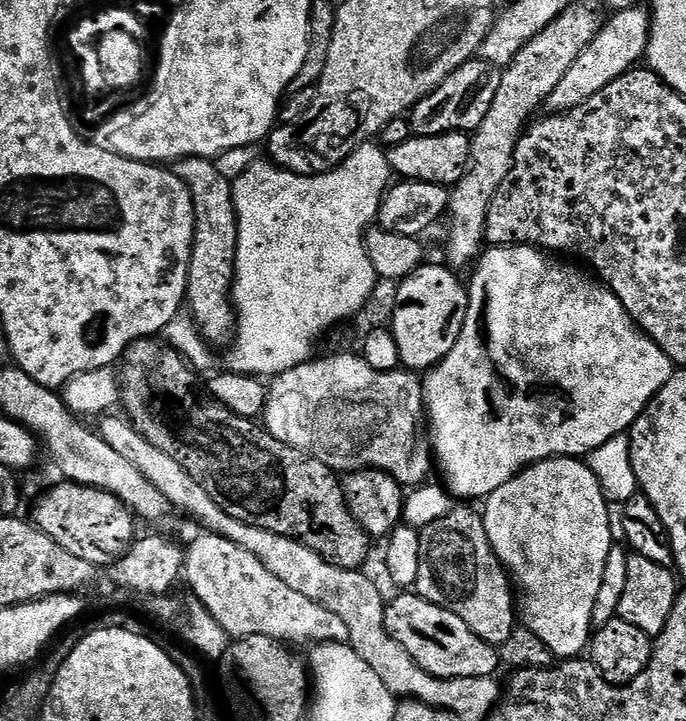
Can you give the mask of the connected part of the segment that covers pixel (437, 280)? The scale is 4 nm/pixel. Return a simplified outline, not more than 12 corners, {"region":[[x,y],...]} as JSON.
{"region":[[425,263],[399,281],[399,363],[435,368],[462,339],[467,290]]}

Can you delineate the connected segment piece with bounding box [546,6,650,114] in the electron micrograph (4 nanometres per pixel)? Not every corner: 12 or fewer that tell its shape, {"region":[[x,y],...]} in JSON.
{"region":[[639,6],[607,17],[548,95],[577,108],[645,59],[650,16]]}

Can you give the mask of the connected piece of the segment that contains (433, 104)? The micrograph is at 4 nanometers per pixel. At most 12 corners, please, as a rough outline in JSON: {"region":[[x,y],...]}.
{"region":[[473,58],[410,114],[411,131],[473,132],[503,73]]}

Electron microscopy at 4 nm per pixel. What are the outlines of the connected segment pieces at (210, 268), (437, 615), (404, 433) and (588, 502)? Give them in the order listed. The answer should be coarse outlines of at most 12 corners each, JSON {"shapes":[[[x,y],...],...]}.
{"shapes":[[[207,156],[175,161],[196,233],[186,308],[209,345],[230,336],[238,218]],[[418,594],[387,601],[384,629],[438,678],[491,677],[497,649]],[[313,358],[267,385],[262,424],[337,474],[427,481],[408,370]],[[551,456],[487,497],[484,529],[517,597],[528,572],[595,610],[614,524],[574,456]]]}

